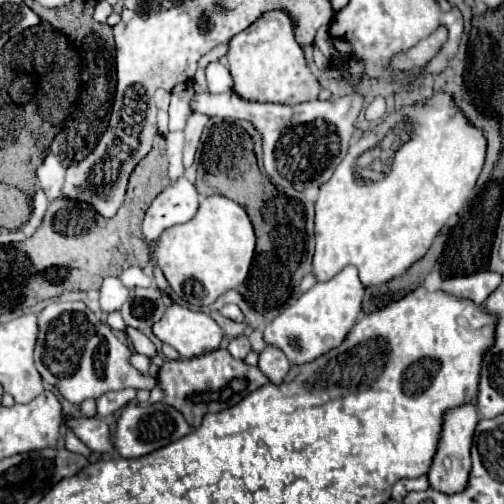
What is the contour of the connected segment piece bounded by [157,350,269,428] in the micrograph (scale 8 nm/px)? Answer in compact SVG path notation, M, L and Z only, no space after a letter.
M213 350L195 358L165 360L157 382L165 390L165 402L177 408L193 428L199 428L203 414L221 412L235 406L269 380L257 366L247 366L243 360L235 360L227 350Z

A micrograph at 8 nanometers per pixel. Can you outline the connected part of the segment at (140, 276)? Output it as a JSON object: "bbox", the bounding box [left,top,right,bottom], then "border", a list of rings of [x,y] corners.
{"bbox":[119,268,151,288],"border":[[[129,268],[129,270],[125,270],[121,276],[119,276],[121,280],[123,280],[123,284],[127,286],[127,288],[137,288],[137,286],[151,286],[151,280],[143,274],[143,270],[141,268]]]}

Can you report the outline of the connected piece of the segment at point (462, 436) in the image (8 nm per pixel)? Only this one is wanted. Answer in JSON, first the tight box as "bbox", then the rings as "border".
{"bbox":[427,404,479,494],"border":[[[473,404],[453,408],[445,414],[441,442],[439,442],[431,472],[427,474],[429,486],[433,490],[439,490],[443,494],[457,494],[467,488],[467,478],[471,472],[471,454],[469,454],[471,452],[471,438],[473,438],[477,422],[479,422],[479,416],[477,416],[477,410]]]}

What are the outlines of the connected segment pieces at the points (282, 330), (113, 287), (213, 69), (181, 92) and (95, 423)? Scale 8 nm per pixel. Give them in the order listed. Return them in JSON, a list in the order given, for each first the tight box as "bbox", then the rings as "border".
[{"bbox":[263,266,363,364],"border":[[[355,266],[343,268],[337,276],[327,282],[317,282],[311,290],[307,290],[295,304],[287,306],[265,330],[263,340],[269,346],[277,346],[285,352],[291,364],[307,364],[315,358],[327,354],[343,342],[347,332],[353,328],[357,316],[361,314],[363,300],[363,284],[359,282],[359,274]]]},{"bbox":[101,278,129,312],"border":[[[105,278],[101,284],[101,310],[103,312],[115,312],[121,310],[123,302],[127,300],[129,290],[121,284],[119,278]]]},{"bbox":[205,62,233,94],"border":[[[209,62],[205,66],[205,78],[207,78],[207,86],[213,94],[221,94],[221,92],[227,92],[233,88],[231,74],[221,62]]]},{"bbox":[169,84,193,130],"border":[[[177,84],[171,90],[171,106],[169,106],[169,130],[183,130],[185,120],[191,112],[193,88],[191,84]]]},{"bbox":[65,418,113,454],"border":[[[65,418],[65,424],[69,424],[75,430],[75,436],[91,450],[99,454],[113,452],[113,442],[109,434],[109,426],[101,418]]]}]

